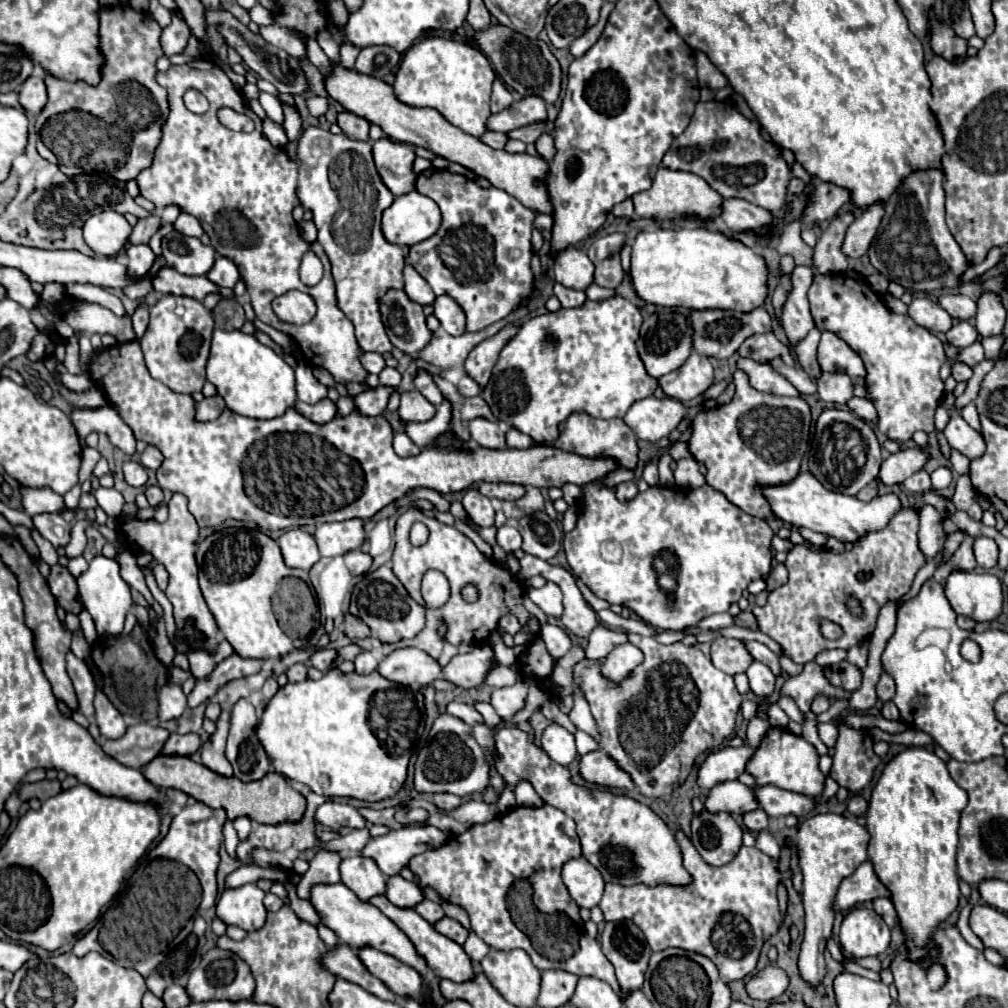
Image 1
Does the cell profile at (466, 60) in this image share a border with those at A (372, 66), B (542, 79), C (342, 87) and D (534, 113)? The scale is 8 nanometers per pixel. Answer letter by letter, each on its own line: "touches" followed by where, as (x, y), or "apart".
A: touches (398, 63)
B: touches (485, 55)
C: touches (437, 111)
D: touches (486, 122)

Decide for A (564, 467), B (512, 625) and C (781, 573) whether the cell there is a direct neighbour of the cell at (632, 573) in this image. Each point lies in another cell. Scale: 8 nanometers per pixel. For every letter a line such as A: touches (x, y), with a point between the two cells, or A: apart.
A: touches (591, 482)
B: apart
C: touches (770, 571)

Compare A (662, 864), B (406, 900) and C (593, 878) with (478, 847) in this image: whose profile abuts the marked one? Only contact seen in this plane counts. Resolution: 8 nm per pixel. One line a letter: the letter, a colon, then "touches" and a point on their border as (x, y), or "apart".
A: touches (573, 819)
B: touches (418, 884)
C: touches (564, 883)

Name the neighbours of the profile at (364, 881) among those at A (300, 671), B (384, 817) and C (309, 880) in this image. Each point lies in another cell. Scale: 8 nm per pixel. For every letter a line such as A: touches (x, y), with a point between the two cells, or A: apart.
A: apart
B: apart
C: touches (339, 870)

